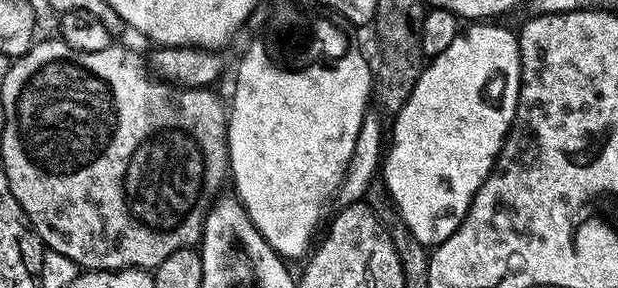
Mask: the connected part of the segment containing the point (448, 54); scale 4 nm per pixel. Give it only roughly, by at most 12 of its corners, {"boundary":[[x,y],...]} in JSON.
{"boundary":[[462,28],[391,121],[383,180],[426,247],[517,114],[518,34]]}

